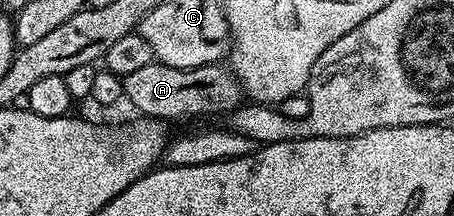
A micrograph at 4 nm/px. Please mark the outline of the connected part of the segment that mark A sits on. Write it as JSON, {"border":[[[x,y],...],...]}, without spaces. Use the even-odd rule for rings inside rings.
{"border":[[[154,60],[138,71],[124,75],[123,81],[125,98],[131,105],[137,106],[138,115],[159,118],[167,124],[174,124],[180,118],[213,118],[216,114],[228,116],[243,102],[240,82],[232,69],[221,64],[180,70]]]}

